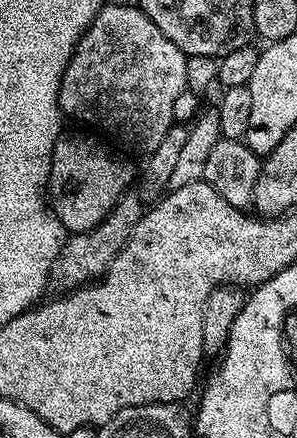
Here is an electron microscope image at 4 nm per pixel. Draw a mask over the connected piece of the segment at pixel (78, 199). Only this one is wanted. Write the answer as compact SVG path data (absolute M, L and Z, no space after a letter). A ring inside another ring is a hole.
M65 132L54 143L52 166L48 176L47 196L50 208L69 233L85 233L115 207L120 198L133 188L137 176L137 166L132 166L120 153L115 153L108 145L103 145L96 137L84 133Z

